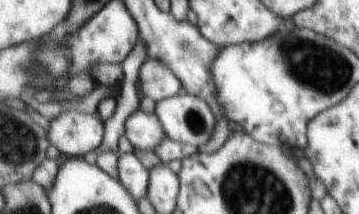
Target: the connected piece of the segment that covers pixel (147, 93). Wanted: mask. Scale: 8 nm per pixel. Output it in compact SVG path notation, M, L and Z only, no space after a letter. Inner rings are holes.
M147 59L140 67L137 87L140 97L148 97L157 104L172 96L178 96L184 89L184 84L164 62Z

